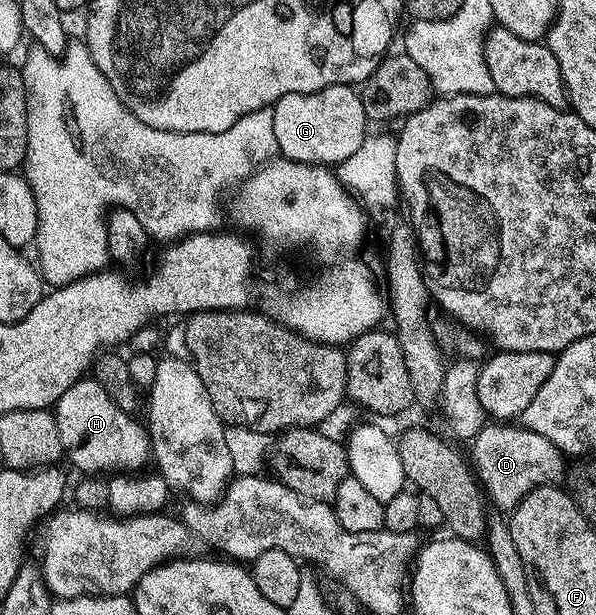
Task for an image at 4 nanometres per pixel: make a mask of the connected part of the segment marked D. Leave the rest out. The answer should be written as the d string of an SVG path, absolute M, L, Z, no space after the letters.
M521 424L483 425L475 433L469 446L469 461L487 499L493 505L495 502L505 512L513 511L520 499L537 486L557 483L565 475L568 465L567 459L557 446Z

